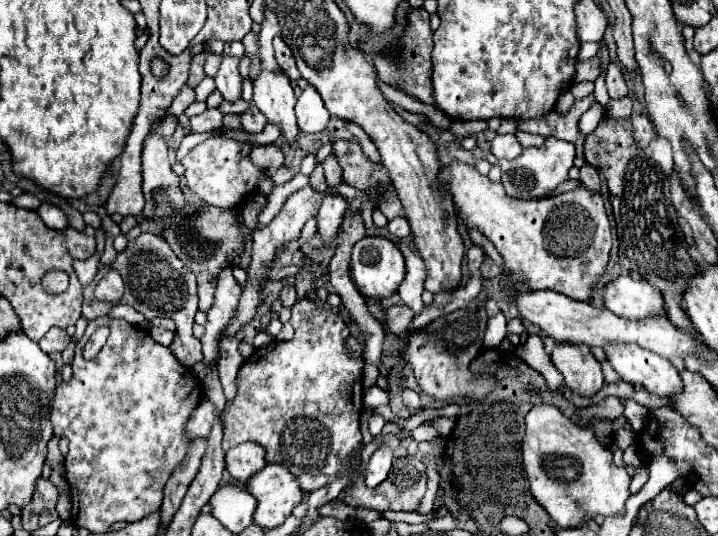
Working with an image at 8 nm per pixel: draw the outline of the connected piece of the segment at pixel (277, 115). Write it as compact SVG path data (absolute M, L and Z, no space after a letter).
M260 65L256 77L250 77L254 87L252 103L268 117L270 123L276 123L282 129L286 141L296 141L300 129L294 115L294 91L290 79L282 71L268 71Z

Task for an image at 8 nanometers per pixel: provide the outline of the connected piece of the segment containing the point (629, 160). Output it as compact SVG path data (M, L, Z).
M608 113L602 117L596 131L586 137L584 157L586 157L588 165L592 165L592 161L598 161L596 167L604 173L604 177L608 181L610 203L612 203L612 211L614 211L614 219L616 219L616 233L618 233L618 241L620 241L620 251L618 251L620 265L628 271L638 271L642 279L652 283L664 297L664 309L666 309L668 319L672 323L676 323L678 329L692 331L694 327L688 321L686 311L680 307L680 301L682 301L682 293L684 293L684 285L686 285L688 277L692 277L698 267L688 257L688 249L686 249L688 245L686 245L684 233L678 225L678 213L674 211L674 207L670 203L670 177L660 169L658 163L648 159L646 153L634 143L632 119L616 119L616 117L610 117Z

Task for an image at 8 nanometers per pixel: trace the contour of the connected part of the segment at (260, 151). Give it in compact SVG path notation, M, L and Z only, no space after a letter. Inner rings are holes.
M262 145L262 147L256 147L254 153L252 153L252 159L262 167L262 171L266 175L272 175L282 163L284 163L284 155L278 147L274 145Z

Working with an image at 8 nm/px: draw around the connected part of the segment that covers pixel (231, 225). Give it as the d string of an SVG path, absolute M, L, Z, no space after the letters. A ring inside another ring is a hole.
M204 205L204 207L196 209L186 221L164 227L160 231L160 237L172 247L172 251L182 259L182 263L186 267L190 267L192 273L196 275L198 297L200 297L198 309L206 313L212 307L214 291L216 291L216 279L218 279L220 271L224 271L224 267L232 267L234 259L244 253L246 233L242 229L238 215L234 215L234 211L228 211L228 209Z

